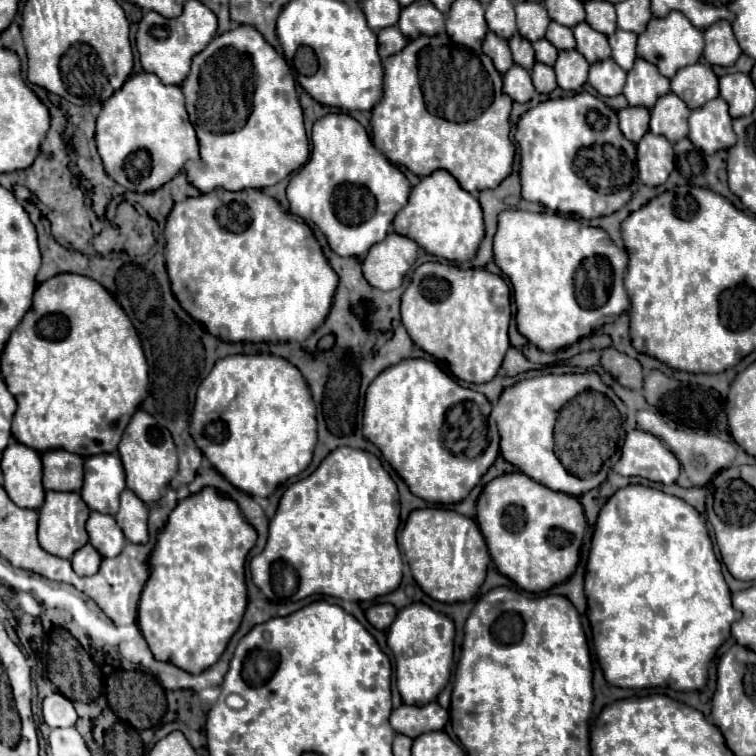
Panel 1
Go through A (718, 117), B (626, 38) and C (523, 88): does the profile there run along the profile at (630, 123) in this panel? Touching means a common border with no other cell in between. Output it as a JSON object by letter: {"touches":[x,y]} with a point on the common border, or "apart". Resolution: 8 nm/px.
{"A":"apart","B":"apart","C":"apart"}

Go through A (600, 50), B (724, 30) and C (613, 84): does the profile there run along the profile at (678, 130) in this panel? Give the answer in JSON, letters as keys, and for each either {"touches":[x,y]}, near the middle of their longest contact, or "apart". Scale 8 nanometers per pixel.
{"A":"apart","B":"apart","C":"apart"}

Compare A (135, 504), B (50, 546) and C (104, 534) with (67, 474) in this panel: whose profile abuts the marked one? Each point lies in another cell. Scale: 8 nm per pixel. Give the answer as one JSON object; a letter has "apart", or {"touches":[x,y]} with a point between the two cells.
{"A":"apart","B":{"touches":[63,491]},"C":"apart"}

